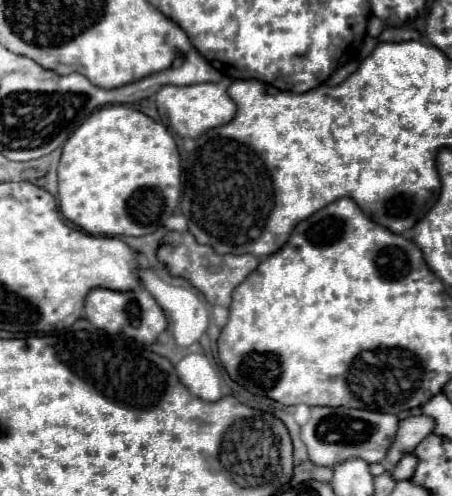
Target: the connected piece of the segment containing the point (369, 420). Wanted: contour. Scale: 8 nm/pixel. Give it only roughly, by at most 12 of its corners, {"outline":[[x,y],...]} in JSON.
{"outline":[[311,408],[301,440],[317,466],[385,462],[399,418]]}

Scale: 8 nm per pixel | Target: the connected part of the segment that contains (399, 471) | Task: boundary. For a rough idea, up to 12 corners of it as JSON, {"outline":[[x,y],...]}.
{"outline":[[407,454],[395,466],[395,478],[407,480],[415,474],[417,454]]}

